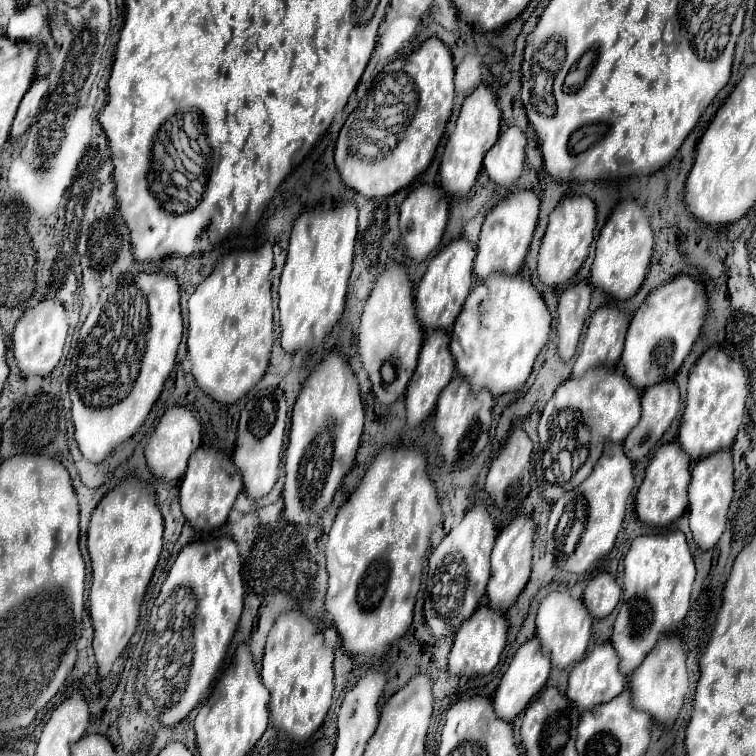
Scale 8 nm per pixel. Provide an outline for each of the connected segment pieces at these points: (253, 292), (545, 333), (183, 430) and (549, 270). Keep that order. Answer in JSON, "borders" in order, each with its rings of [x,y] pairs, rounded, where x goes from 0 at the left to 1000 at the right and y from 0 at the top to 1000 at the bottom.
{"borders":[[[[356,321],[329,332],[306,332],[292,340],[282,361],[263,374],[258,388],[250,393],[250,446],[247,467],[255,483],[255,499],[261,509],[290,533],[316,530],[340,504],[348,499],[361,459],[361,403],[358,403],[358,372],[361,332]]],[[[647,364],[631,372],[618,393],[597,443],[597,467],[602,485],[628,517],[647,515],[652,522],[665,522],[692,512],[702,496],[708,472],[726,451],[729,414],[700,366]]],[[[226,538],[216,546],[210,554],[205,570],[200,573],[194,591],[192,591],[192,607],[200,620],[200,626],[213,636],[237,636],[245,628],[247,607],[250,602],[266,589],[266,562],[258,554],[258,549],[247,538]]],[[[774,258],[745,261],[734,274],[734,279],[726,284],[726,298],[718,311],[713,332],[713,353],[710,353],[713,369],[721,377],[750,374],[771,351],[784,319],[784,306],[787,306],[787,269]]]]}

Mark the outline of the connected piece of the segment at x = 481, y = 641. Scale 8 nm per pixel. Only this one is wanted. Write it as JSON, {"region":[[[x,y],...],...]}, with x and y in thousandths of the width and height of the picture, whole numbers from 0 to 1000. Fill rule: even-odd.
{"region":[[[634,800],[631,808],[610,824],[602,837],[599,858],[594,864],[597,893],[644,893],[660,877],[663,861],[671,851],[671,819],[663,808],[649,808],[647,800]]]}

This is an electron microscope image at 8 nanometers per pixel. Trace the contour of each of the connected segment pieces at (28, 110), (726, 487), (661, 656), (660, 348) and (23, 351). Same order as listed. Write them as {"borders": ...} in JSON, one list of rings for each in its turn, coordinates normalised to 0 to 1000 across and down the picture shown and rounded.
{"borders":[[[[54,102],[54,104],[46,104],[46,107],[44,107],[44,112],[38,115],[38,120],[33,123],[33,128],[30,128],[28,136],[25,136],[25,144],[22,144],[17,168],[15,168],[15,181],[17,181],[17,184],[25,184],[25,181],[36,173],[41,157],[44,157],[44,155],[49,152],[49,147],[52,147],[52,136],[54,136],[57,126],[62,123],[62,118],[65,118],[62,102]]],[[[956,594],[927,607],[914,623],[911,642],[911,694],[925,726],[943,726],[959,702],[959,684],[970,657],[970,610],[967,597]]],[[[896,837],[877,840],[877,845],[866,851],[866,861],[861,861],[861,866],[856,866],[856,872],[851,872],[851,877],[832,896],[832,909],[837,917],[840,935],[856,940],[869,956],[890,959],[903,935],[903,922],[911,906],[906,872],[909,872],[909,864],[903,858],[901,843]]],[[[898,364],[877,374],[851,398],[832,427],[827,462],[821,470],[824,491],[835,507],[840,507],[840,512],[853,515],[864,507],[893,499],[927,440],[927,433],[935,422],[935,409],[938,401],[930,377],[911,364]]],[[[60,396],[54,401],[49,401],[46,406],[36,409],[20,438],[17,438],[17,467],[20,467],[20,478],[22,478],[22,485],[30,496],[65,496],[81,470],[83,470],[83,456],[86,456],[86,446],[89,446],[89,425],[86,425],[86,409],[78,398],[67,398],[67,396]]]]}

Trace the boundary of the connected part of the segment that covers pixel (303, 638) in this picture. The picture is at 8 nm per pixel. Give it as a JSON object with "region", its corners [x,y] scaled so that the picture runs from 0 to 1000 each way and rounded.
{"region":[[[396,808],[366,816],[353,843],[345,898],[358,917],[356,946],[364,962],[388,978],[406,978],[422,964],[440,922],[440,858],[430,853],[427,837],[409,816]]]}

